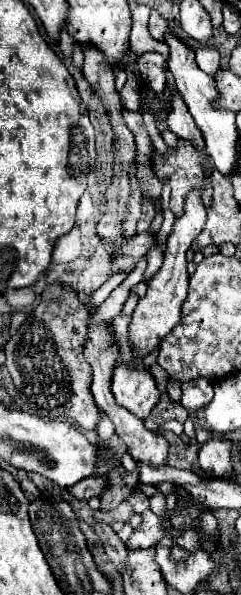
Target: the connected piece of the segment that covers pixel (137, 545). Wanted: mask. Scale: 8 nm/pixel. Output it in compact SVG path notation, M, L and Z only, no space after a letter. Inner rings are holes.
M145 509L141 513L143 517L143 525L139 529L135 529L133 537L127 541L127 547L129 549L146 549L149 545L155 545L161 541L161 537L165 535L161 531L161 523L159 523L159 517L151 511L151 509Z

